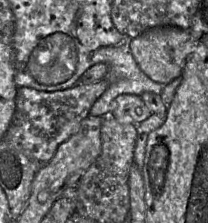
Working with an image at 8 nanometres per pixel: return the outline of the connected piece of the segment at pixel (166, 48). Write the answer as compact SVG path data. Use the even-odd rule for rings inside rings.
M159 26L150 28L133 38L130 47L141 70L154 82L167 85L181 77L187 57L192 51L192 37L189 29Z

